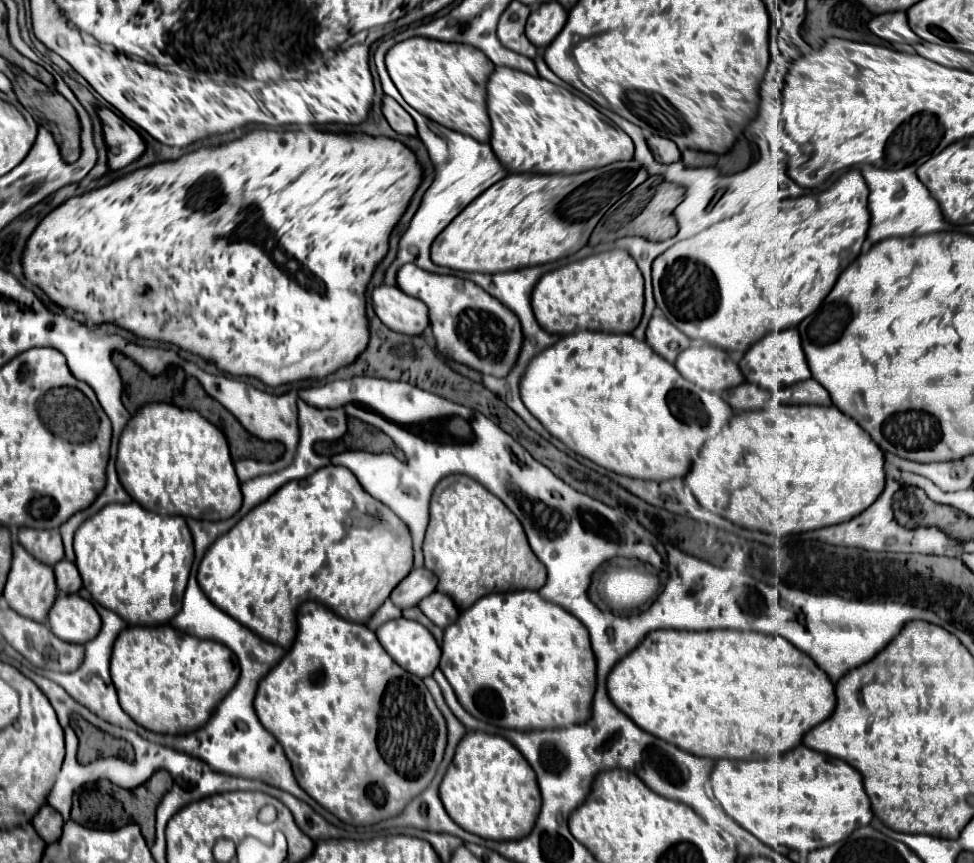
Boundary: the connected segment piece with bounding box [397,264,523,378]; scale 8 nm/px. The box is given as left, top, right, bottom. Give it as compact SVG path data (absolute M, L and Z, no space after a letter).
M409 264L399 270L397 284L405 294L427 304L437 350L445 358L495 378L505 378L513 370L523 344L523 332L519 318L497 298L471 280L431 274Z

